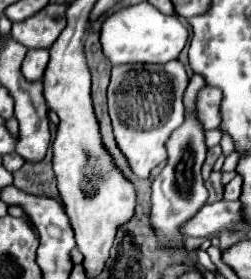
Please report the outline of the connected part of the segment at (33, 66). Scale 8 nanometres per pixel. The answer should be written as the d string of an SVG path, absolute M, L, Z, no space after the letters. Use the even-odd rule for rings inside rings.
M29 50L21 64L21 72L23 72L25 80L27 82L43 80L47 62L49 62L49 50Z

